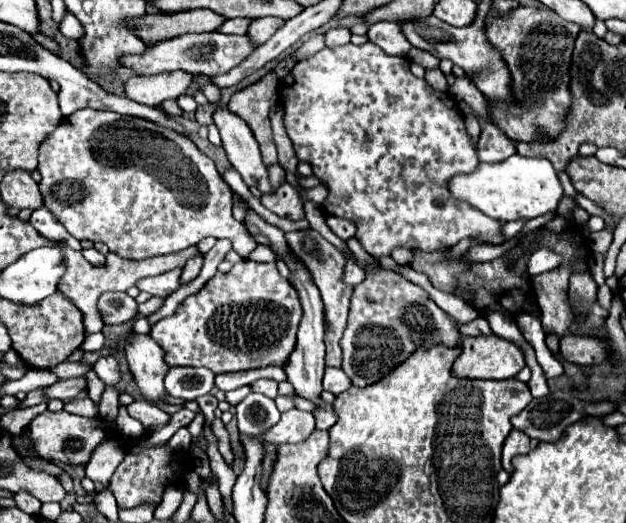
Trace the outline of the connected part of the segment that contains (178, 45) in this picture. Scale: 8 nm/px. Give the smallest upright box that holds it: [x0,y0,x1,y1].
[120,31,256,77]

